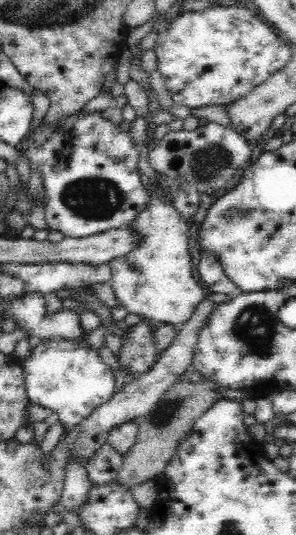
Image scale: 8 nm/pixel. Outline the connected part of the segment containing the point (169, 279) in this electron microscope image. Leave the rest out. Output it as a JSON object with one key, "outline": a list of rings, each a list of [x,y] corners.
{"outline":[[[159,180],[151,183],[149,187],[149,201],[146,202],[140,213],[130,221],[130,233],[136,235],[134,248],[122,257],[110,260],[111,288],[116,296],[118,304],[122,305],[127,314],[136,314],[151,322],[154,325],[167,323],[170,325],[185,324],[194,309],[204,300],[204,290],[198,284],[198,280],[192,274],[192,260],[188,252],[188,225],[182,224],[182,215],[175,209],[174,198],[167,197],[167,194],[175,195],[172,186],[162,184]]]}

